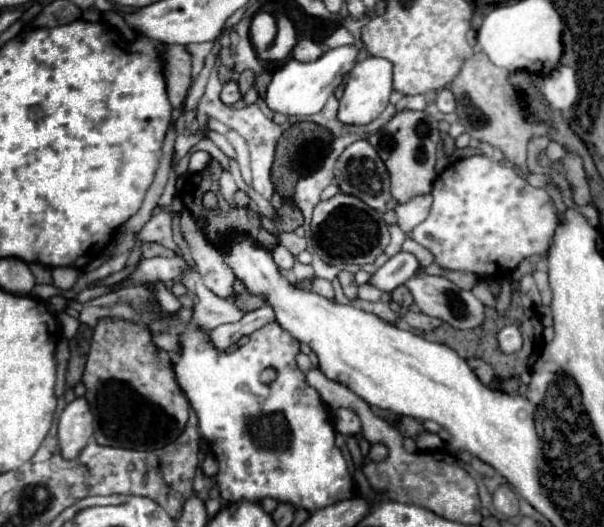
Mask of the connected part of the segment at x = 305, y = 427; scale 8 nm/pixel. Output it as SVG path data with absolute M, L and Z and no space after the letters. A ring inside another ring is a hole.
M187 323L179 335L177 361L173 365L175 379L197 413L201 437L207 441L211 453L219 461L215 481L225 501L259 501L265 497L275 497L279 503L293 503L295 507L317 511L355 495L355 483L347 469L347 461L335 445L335 429L329 417L329 407L321 399L319 391L305 381L305 373L299 371L295 361L297 353L299 341L277 323L257 329L249 335L249 343L231 353L215 351L209 333L193 323ZM267 367L277 371L277 379L275 383L263 385L259 383L259 373Z

